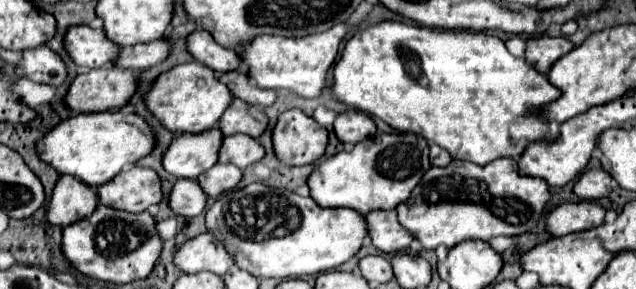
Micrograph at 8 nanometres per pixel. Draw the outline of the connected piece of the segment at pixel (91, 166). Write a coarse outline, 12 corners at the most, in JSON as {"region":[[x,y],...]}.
{"region":[[132,111],[76,113],[38,141],[40,159],[92,187],[150,155]]}

